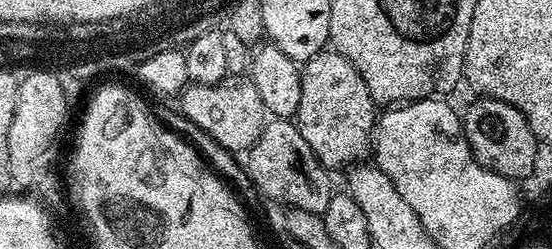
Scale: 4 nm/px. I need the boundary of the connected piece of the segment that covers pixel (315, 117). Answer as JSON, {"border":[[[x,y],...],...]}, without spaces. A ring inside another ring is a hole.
{"border":[[[332,49],[320,51],[301,67],[301,92],[295,122],[299,133],[303,133],[303,141],[311,145],[311,153],[315,153],[315,157],[326,169],[334,169],[333,167],[349,169],[368,160],[365,158],[368,155],[370,158],[371,148],[375,143],[375,124],[378,118],[378,108],[363,77],[359,77],[359,69],[355,69],[355,65],[351,65],[351,61],[347,61],[347,57],[343,57],[338,51]]]}

